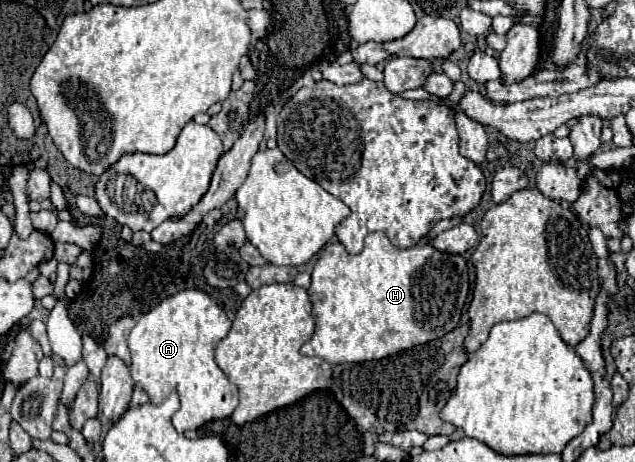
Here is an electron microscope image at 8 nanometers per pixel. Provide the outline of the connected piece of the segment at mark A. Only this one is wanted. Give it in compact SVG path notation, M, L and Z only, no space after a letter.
M181 290L169 298L165 298L161 304L157 304L153 310L143 314L135 328L129 334L129 350L131 350L131 376L139 388L147 392L151 402L161 402L171 390L177 390L181 408L173 414L173 426L177 432L195 430L203 426L209 420L227 418L233 414L233 410L239 404L237 388L229 382L225 372L215 362L215 346L229 334L231 320L223 312L223 308L217 306L205 292L201 290Z

